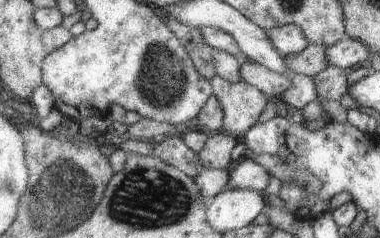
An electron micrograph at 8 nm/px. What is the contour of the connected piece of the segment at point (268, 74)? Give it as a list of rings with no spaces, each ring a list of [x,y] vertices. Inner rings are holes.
[[[243,61],[240,74],[243,82],[262,90],[270,99],[273,97],[280,99],[282,93],[293,85],[292,79],[287,74],[270,70],[258,62]]]

